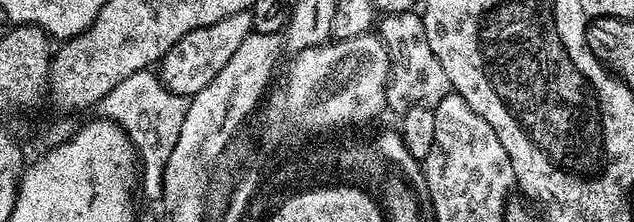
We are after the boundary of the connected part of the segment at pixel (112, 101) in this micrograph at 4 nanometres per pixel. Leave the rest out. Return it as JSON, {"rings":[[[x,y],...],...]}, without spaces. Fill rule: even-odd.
{"rings":[[[152,70],[130,75],[98,103],[98,114],[119,124],[133,143],[140,161],[141,190],[151,201],[162,200],[166,165],[178,141],[188,108],[188,98],[167,90]]]}

